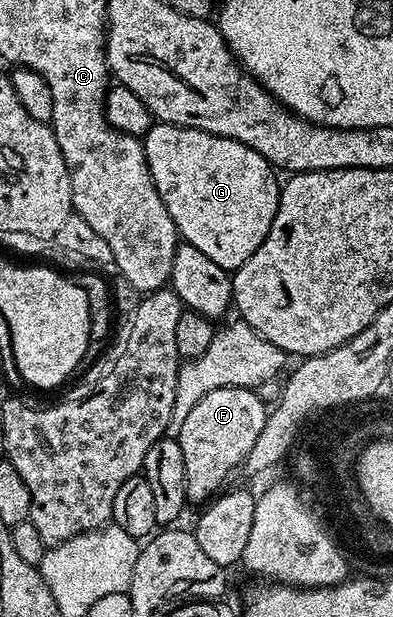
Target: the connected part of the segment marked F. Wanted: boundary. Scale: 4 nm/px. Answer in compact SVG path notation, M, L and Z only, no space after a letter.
M248 386L207 392L207 396L191 408L187 420L183 420L183 428L175 437L179 448L183 448L186 503L208 503L226 485L224 482L228 480L229 473L236 466L238 469L251 448L255 448L255 439L259 432L263 432L267 417L267 402L265 406L264 400L257 394L260 393Z

